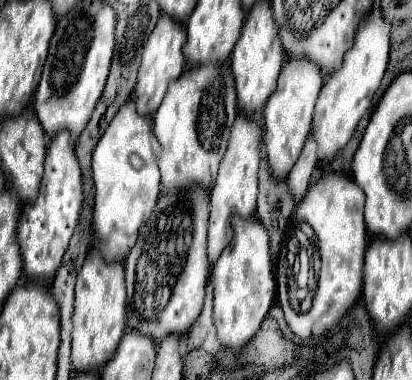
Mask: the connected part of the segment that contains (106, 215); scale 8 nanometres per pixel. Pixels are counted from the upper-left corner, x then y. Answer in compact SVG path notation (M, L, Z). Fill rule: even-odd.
M131 97L125 105L121 105L93 151L93 229L95 241L107 261L121 261L133 249L139 227L155 209L161 189L157 157L159 143L153 135L151 117L139 115L135 111L135 97Z

